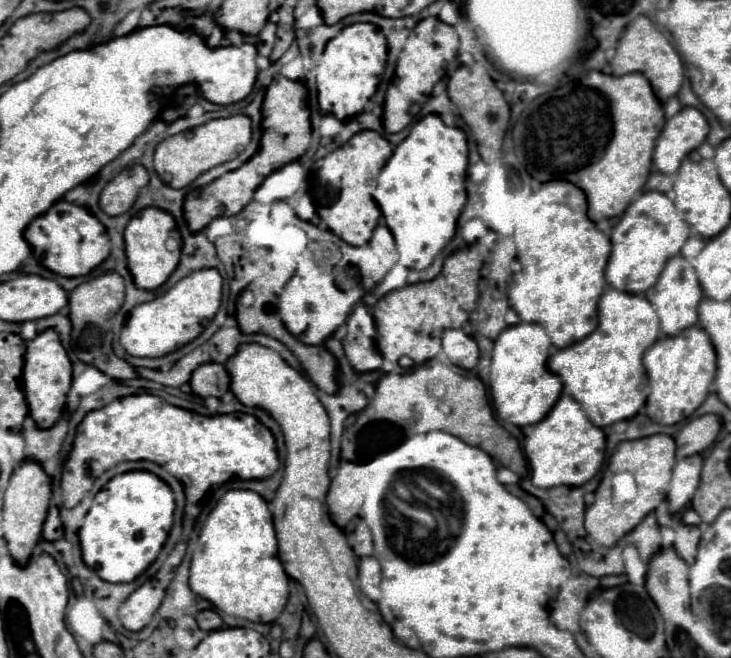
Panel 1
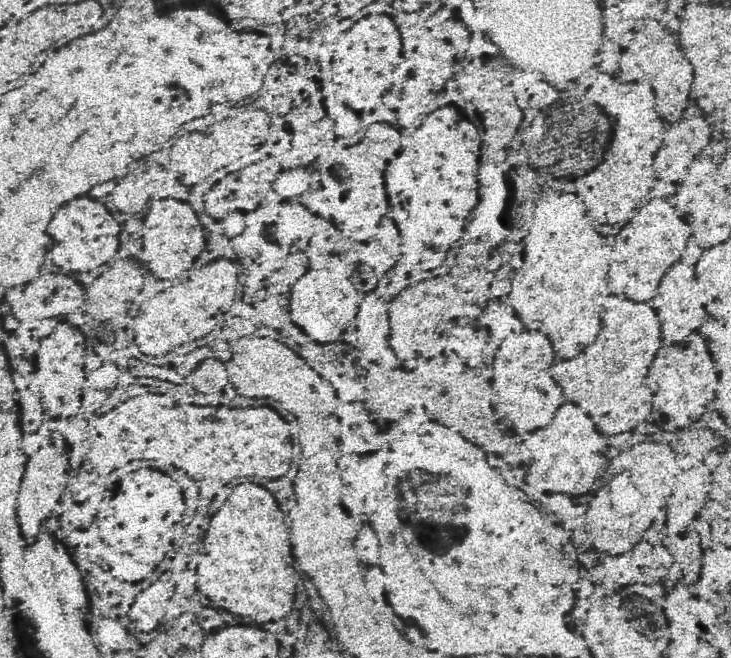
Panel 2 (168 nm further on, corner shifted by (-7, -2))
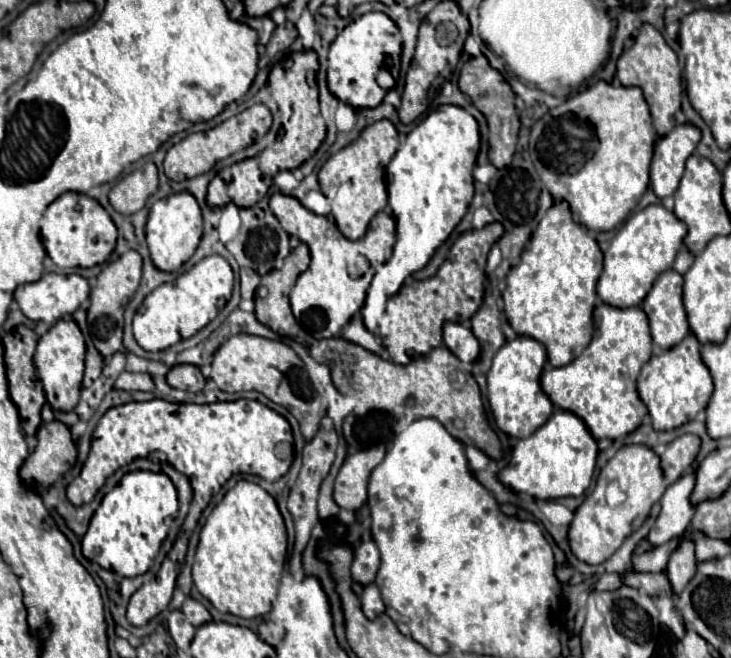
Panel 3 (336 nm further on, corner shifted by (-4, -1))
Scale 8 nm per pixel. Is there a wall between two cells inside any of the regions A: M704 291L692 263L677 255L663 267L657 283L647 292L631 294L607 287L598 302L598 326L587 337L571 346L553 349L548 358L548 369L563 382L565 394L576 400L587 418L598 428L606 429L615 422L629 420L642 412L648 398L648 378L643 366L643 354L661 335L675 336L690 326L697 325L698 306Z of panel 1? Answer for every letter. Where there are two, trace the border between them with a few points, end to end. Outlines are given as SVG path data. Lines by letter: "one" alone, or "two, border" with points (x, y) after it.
A: two, border (643, 294), (658, 317), (661, 334)

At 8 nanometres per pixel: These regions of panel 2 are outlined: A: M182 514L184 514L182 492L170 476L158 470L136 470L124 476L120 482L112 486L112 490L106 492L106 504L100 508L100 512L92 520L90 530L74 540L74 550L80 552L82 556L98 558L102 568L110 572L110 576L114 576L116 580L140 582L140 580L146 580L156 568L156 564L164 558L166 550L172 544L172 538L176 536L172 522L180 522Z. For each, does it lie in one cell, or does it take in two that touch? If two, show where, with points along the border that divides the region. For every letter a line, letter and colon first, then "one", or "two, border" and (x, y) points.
A: one

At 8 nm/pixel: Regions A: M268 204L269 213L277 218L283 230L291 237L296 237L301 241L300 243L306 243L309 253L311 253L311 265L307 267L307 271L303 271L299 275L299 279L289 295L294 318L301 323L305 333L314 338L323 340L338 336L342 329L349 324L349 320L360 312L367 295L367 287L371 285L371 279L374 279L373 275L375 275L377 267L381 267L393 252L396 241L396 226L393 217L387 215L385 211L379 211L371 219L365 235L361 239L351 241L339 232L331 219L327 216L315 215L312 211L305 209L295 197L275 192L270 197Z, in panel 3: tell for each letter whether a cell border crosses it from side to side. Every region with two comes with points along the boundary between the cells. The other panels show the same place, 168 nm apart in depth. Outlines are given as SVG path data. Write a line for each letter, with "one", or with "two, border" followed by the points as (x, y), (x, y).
A: one

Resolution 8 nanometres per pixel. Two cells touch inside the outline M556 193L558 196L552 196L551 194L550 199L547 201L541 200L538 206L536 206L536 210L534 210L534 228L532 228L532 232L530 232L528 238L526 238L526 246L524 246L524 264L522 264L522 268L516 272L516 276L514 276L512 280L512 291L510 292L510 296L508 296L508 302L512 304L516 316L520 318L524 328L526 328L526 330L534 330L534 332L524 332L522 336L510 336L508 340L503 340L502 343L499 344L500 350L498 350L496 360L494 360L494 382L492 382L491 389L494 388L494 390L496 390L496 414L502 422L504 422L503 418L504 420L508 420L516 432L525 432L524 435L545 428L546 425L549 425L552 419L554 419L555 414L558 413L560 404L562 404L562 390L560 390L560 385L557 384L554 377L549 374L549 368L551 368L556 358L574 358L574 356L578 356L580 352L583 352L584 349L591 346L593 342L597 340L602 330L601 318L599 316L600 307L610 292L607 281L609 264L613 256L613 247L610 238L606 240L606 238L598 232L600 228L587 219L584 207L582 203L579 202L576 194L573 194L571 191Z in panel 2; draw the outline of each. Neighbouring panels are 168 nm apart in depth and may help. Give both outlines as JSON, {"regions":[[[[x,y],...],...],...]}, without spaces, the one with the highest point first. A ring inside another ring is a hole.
{"regions":[[[[571,191],[556,193],[558,196],[552,196],[551,194],[550,199],[547,201],[541,200],[538,206],[536,206],[536,210],[534,210],[534,228],[532,228],[532,232],[530,232],[528,238],[526,238],[526,246],[524,246],[524,264],[522,264],[522,268],[516,272],[516,276],[514,276],[512,280],[512,291],[510,292],[510,296],[508,296],[508,302],[512,304],[516,316],[520,318],[526,330],[538,330],[538,332],[546,334],[546,336],[552,339],[552,343],[554,343],[557,358],[568,359],[578,356],[580,352],[583,352],[584,349],[591,346],[593,342],[597,340],[598,336],[600,336],[602,324],[599,311],[603,301],[610,292],[607,274],[613,256],[613,247],[610,238],[606,240],[606,238],[598,232],[600,228],[587,219],[584,207],[582,203],[579,202],[576,194],[573,194]]],[[[534,330],[524,332],[522,336],[510,336],[499,344],[500,350],[494,360],[494,382],[491,389],[496,390],[496,414],[500,420],[508,420],[516,432],[527,435],[545,428],[558,413],[562,404],[560,385],[549,374],[549,368],[555,362],[552,339]]]]}

